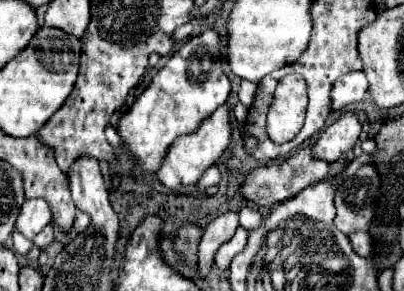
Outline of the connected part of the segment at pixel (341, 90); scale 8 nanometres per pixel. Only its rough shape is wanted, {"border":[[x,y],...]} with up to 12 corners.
{"border":[[349,72],[331,88],[331,112],[367,98],[363,72]]}

